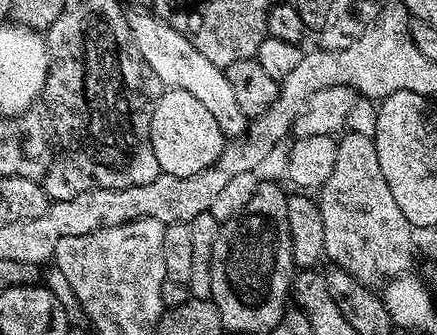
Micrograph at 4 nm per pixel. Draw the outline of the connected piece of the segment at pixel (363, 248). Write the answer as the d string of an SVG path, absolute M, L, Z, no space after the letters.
M349 131L337 140L336 165L332 165L332 177L328 177L326 184L320 188L325 258L331 259L329 262L333 266L342 267L353 279L359 279L367 285L381 284L403 274L409 268L406 266L414 255L415 232L408 217L400 213L400 205L396 205L396 197L392 197L392 189L388 189L388 181L384 181L384 172L380 170L380 157L376 157L373 138L369 134Z

